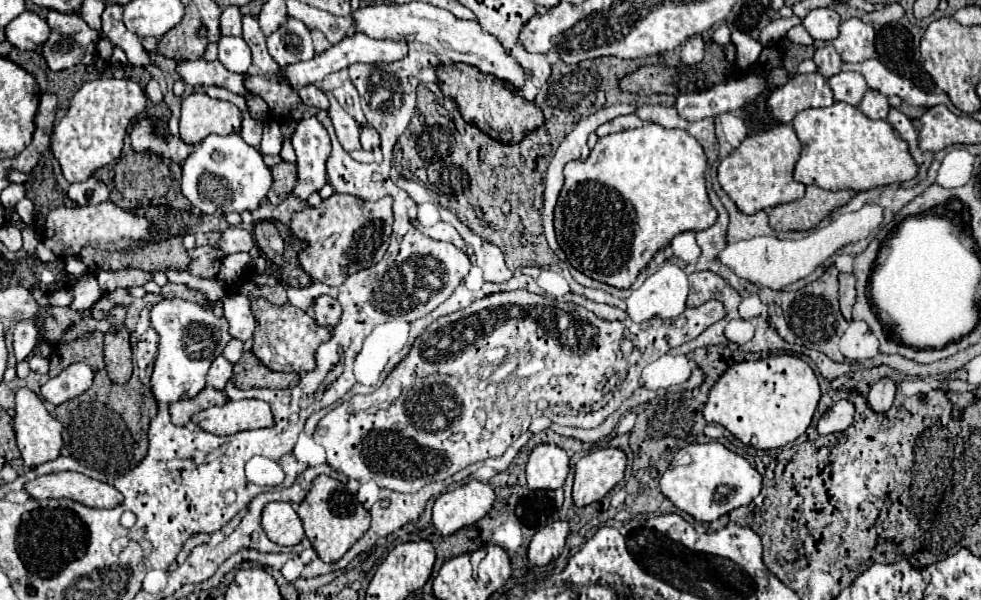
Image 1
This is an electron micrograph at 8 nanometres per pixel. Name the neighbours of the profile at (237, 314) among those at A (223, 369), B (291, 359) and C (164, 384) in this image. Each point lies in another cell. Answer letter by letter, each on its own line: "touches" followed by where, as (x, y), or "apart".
A: apart
B: touches (254, 318)
C: touches (227, 325)

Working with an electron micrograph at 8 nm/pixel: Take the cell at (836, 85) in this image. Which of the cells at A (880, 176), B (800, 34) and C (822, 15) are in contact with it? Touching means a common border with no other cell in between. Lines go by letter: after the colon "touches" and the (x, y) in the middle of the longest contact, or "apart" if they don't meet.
A: touches (847, 103)
B: apart
C: apart

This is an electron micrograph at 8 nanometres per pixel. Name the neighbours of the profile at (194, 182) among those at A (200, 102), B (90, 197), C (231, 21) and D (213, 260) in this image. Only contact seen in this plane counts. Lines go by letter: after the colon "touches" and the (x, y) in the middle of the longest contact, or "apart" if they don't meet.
A: touches (216, 134)
B: apart
C: apart
D: apart

